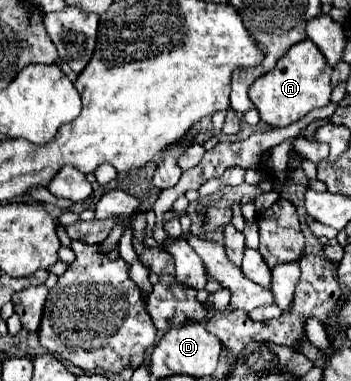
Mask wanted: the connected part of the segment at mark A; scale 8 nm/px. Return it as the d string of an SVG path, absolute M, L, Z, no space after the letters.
M306 39L292 45L284 53L284 57L278 59L272 71L260 75L250 85L248 95L256 105L260 119L264 123L272 127L286 127L298 121L300 117L304 117L306 113L310 113L312 109L318 109L330 103L330 93L332 93L330 75L332 75L332 69L330 65L326 65L326 59L322 57L320 49Z

